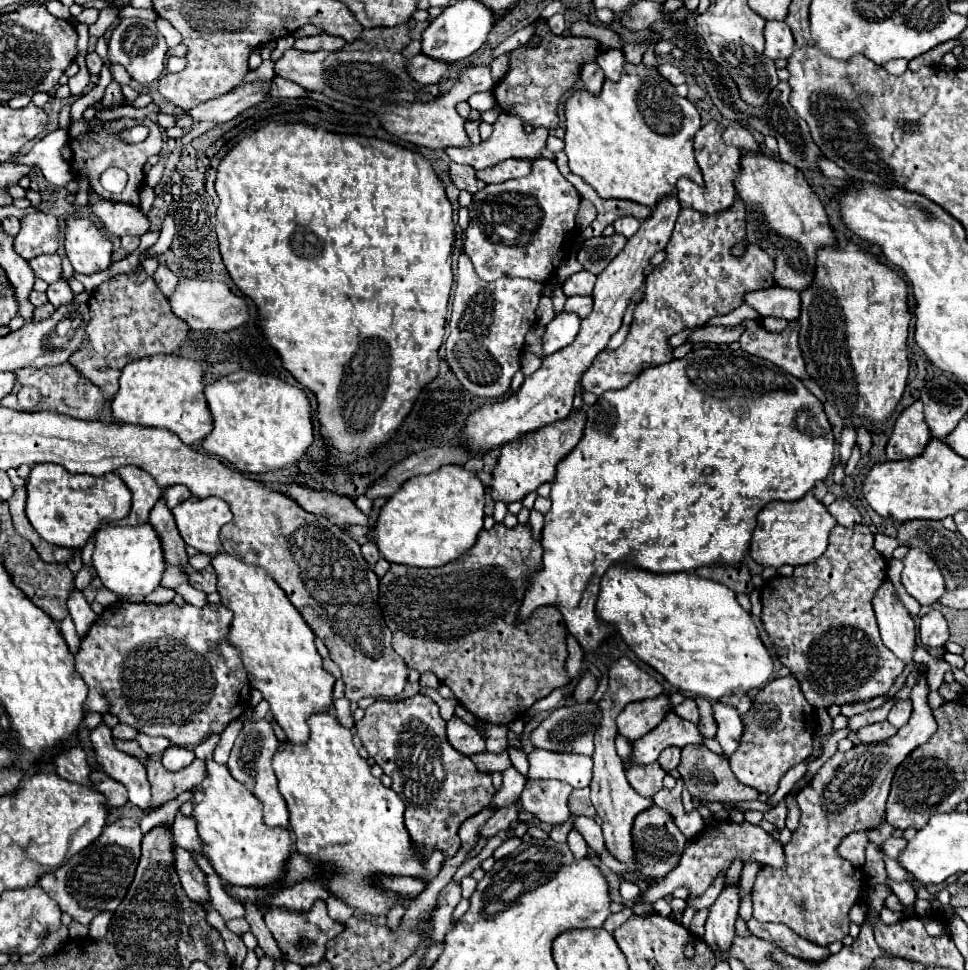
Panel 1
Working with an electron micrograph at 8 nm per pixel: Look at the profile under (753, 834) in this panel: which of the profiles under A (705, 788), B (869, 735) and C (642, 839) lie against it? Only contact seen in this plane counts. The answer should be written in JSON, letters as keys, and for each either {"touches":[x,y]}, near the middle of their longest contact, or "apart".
{"A":"apart","B":"apart","C":{"touches":[677,863]}}

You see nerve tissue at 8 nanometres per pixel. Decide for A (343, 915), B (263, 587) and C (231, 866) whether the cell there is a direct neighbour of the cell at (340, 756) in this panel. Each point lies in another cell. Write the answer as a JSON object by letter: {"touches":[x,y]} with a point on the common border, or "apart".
{"A":{"touches":[345,903]},"B":{"touches":[309,728]},"C":{"touches":[323,886]}}

